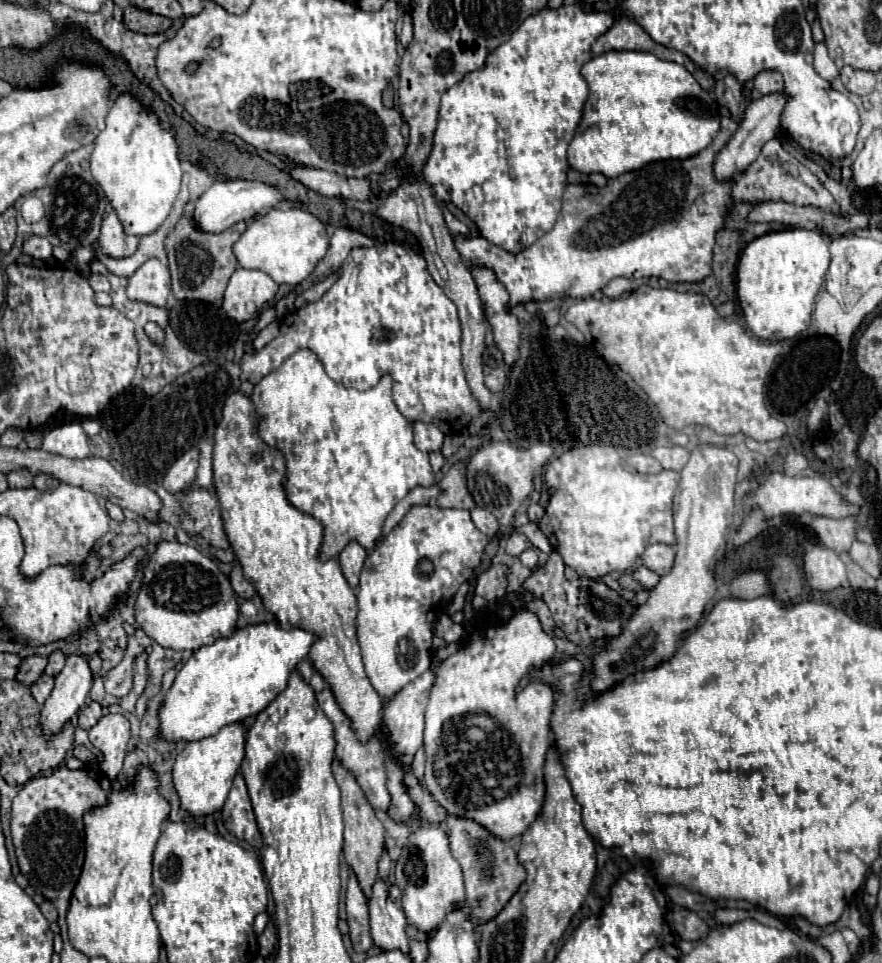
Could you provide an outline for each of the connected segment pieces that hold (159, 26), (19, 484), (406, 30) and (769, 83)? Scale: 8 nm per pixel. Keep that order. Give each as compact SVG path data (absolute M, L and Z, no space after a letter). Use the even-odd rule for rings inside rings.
M128 6L124 10L124 24L130 30L140 32L140 34L160 34L172 26L172 22L168 18L156 16L156 14L150 14L150 12L132 8L132 6Z
M28 470L10 472L6 478L8 478L10 488L32 488L34 486L34 476Z
M404 12L402 30L399 35L399 41L402 46L407 48L413 40L413 25L412 18L408 12Z
M764 70L754 78L756 88L762 94L774 94L774 92L782 92L784 84L782 84L782 74L780 72L772 72L772 70Z

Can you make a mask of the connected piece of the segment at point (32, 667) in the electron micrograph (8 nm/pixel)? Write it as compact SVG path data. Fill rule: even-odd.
M28 656L24 658L22 666L20 666L20 672L18 672L18 680L24 682L24 684L30 684L30 676L40 676L44 672L48 664L48 656Z

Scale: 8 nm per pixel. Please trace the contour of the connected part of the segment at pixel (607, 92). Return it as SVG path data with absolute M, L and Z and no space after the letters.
M606 52L582 66L582 76L588 82L590 94L584 104L582 120L574 130L574 138L568 146L570 168L582 174L604 174L606 178L618 178L624 172L642 168L648 162L668 158L690 158L712 144L720 128L720 112L712 94L704 92L692 74L676 64L664 62L650 52Z

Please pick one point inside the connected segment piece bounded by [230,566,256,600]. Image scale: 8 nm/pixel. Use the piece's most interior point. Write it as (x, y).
(242, 587)

